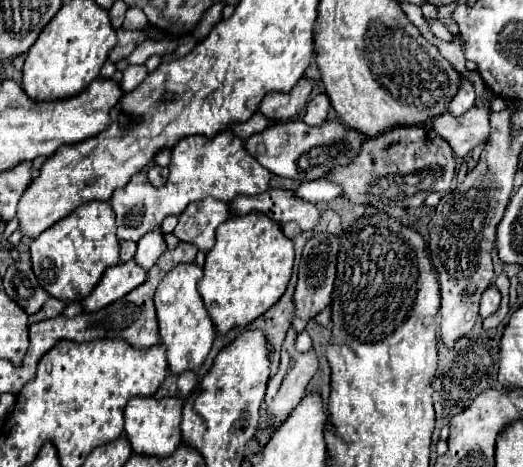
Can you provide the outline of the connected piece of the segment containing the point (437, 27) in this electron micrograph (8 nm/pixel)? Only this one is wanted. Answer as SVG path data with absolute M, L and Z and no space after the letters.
M426 18L426 24L428 24L430 32L432 32L434 36L438 36L440 40L454 40L454 36L444 28L444 24L442 24L440 20L436 20L436 18Z

